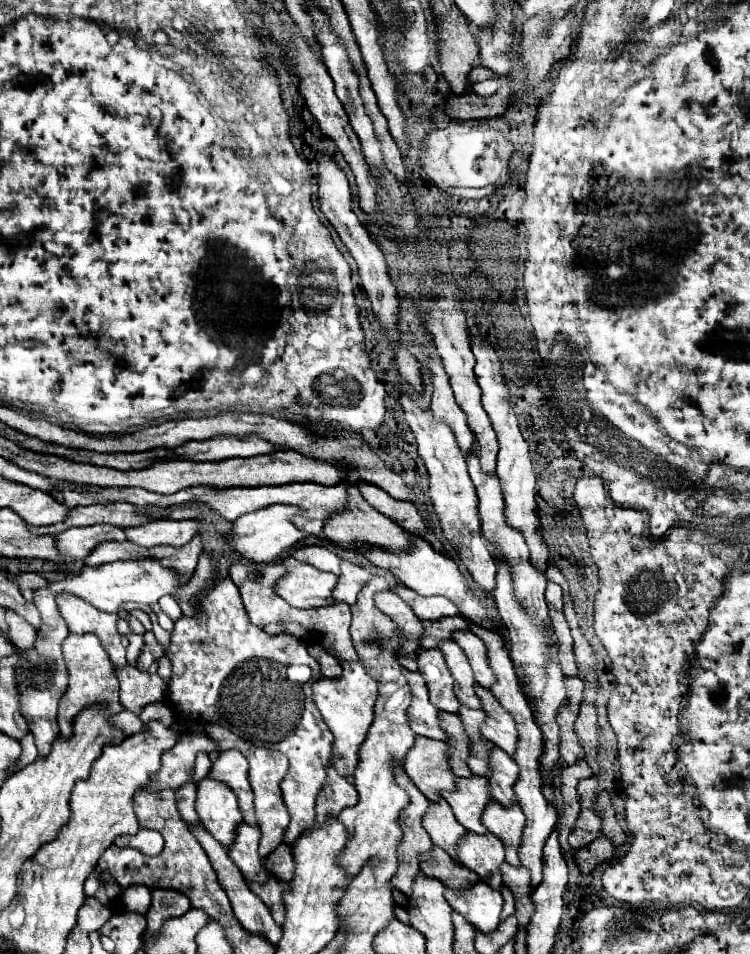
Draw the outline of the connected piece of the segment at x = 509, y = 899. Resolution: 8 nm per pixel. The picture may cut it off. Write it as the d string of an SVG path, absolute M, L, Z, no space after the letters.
M502 887L500 891L502 891L502 897L504 897L504 909L502 909L502 919L506 919L506 917L514 915L514 897L512 897L510 889L506 889L506 887Z

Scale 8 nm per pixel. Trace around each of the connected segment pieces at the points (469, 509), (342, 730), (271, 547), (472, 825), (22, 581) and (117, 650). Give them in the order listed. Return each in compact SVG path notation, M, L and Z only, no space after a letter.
M408 395L400 397L400 405L404 409L406 421L416 435L418 441L418 453L424 459L428 473L430 473L430 499L434 505L434 511L440 519L440 527L444 537L450 541L462 563L466 565L468 573L472 575L474 583L490 595L490 589L494 589L494 557L488 551L486 539L480 535L480 517L478 517L478 495L474 493L474 483L470 481L466 459L462 451L456 445L454 433L444 421L436 421L430 411L424 411L418 407L416 399L410 399Z
M344 661L340 679L320 679L312 685L312 701L316 703L324 723L334 735L332 765L346 781L354 783L354 765L358 765L358 745L366 739L366 733L374 721L374 703L378 697L378 683L368 675L360 661Z
M268 505L266 509L244 513L232 523L232 529L228 533L228 543L236 553L240 553L248 561L272 563L280 557L282 551L290 551L304 537L304 533L300 533L300 529L290 521L294 515L302 515L302 511L292 505Z
M458 777L458 789L454 789L454 793L442 793L442 797L462 827L480 835L486 833L486 827L480 823L484 805L492 799L486 777Z
M20 573L20 575L16 575L16 583L18 583L18 589L24 595L24 599L32 601L34 589L44 587L48 581L40 573Z
M68 593L58 595L56 603L70 633L94 633L102 641L102 647L106 649L110 661L114 661L114 667L120 669L122 665L126 665L126 647L122 645L122 637L116 631L118 615L98 611L86 601L80 601L78 597L72 597Z

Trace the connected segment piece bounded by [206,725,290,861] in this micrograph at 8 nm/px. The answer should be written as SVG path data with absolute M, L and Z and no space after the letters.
M206 725L206 733L212 741L218 741L218 747L238 747L246 759L248 759L248 779L250 779L250 785L254 789L254 807L256 807L256 821L258 821L258 827L262 831L262 837L260 837L260 849L258 849L258 855L260 855L260 861L264 861L284 839L284 831L290 823L290 815L286 811L286 805L282 801L282 791L280 791L280 781L284 779L286 771L288 771L288 757L278 753L278 751L272 751L272 749L264 749L264 747L254 747L246 741L242 741L240 737L234 735L234 741L232 741L232 733L226 731L224 727L220 725Z

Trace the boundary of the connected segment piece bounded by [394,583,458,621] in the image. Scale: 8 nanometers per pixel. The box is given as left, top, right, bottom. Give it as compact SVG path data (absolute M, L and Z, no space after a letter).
M400 583L394 587L394 593L398 593L398 597L402 597L402 601L406 601L414 609L414 613L422 617L422 621L438 621L446 615L458 613L458 609L450 601L446 601L446 597L420 597Z

